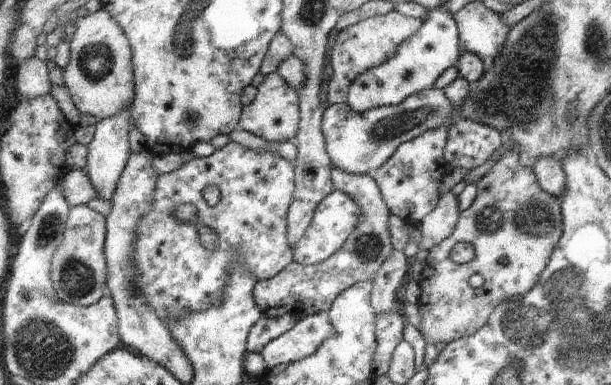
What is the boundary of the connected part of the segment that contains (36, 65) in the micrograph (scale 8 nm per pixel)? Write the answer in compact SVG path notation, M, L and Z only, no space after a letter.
M43 42L37 46L35 57L19 61L16 73L16 87L22 99L37 99L47 97L51 93L47 62L51 59L49 49Z

